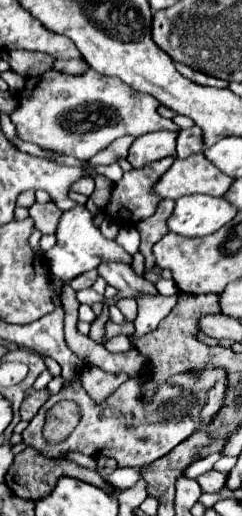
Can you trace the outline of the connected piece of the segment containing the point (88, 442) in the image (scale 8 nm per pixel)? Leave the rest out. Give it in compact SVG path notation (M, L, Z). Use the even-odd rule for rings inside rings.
M204 371L204 373L180 373L172 377L168 385L162 385L150 403L140 399L140 379L128 379L122 383L104 405L94 405L86 391L76 383L70 389L62 389L58 395L50 397L38 411L36 417L24 431L24 441L34 447L46 459L64 459L70 453L82 455L106 455L118 461L120 467L128 465L150 465L156 459L170 453L180 441L188 439L196 429L202 429L216 409L220 409L220 401L226 389L226 373L224 371ZM62 399L72 399L80 407L80 423L68 437L68 441L48 447L44 441L43 427L46 413L54 403Z

